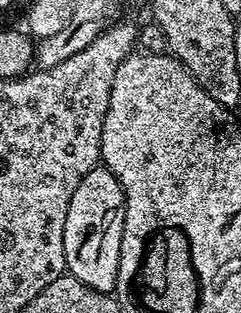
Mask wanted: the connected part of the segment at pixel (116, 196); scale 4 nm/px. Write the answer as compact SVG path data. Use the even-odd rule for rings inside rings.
M95 166L74 188L70 208L66 208L64 233L64 265L73 278L82 280L94 292L112 294L118 280L118 260L122 252L124 227L124 193L107 166Z

